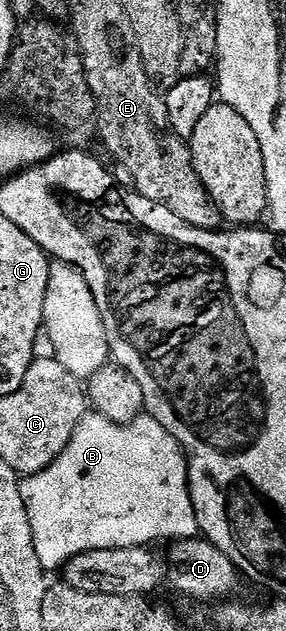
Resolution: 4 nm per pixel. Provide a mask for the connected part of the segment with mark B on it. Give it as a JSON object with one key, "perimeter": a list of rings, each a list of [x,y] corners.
{"perimeter":[[[95,412],[85,413],[68,447],[42,472],[27,475],[20,483],[20,491],[30,516],[34,552],[38,552],[45,572],[59,571],[72,558],[91,550],[148,546],[163,538],[179,540],[200,534],[188,491],[188,459],[184,449],[158,420],[147,416],[119,426]]]}

